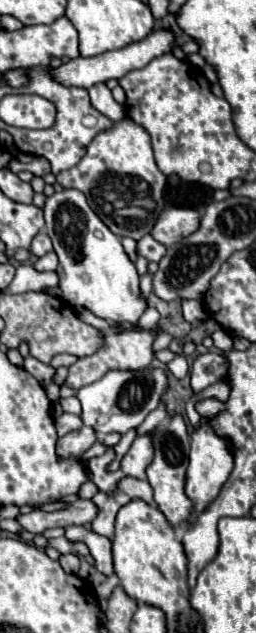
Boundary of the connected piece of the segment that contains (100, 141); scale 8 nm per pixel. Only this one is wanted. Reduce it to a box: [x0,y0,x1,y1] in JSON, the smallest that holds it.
[57,119,165,241]

